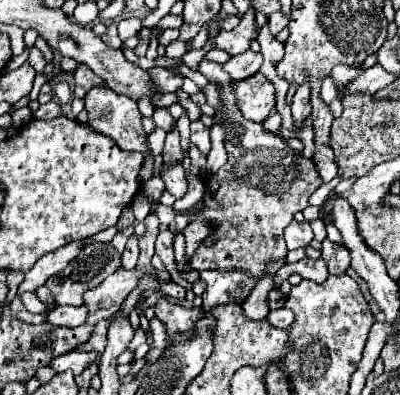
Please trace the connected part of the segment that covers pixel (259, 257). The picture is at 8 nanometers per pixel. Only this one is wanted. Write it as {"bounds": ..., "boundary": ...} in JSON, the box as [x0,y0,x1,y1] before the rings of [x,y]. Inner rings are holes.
{"bounds":[183,63,321,275],"boundary":[[[201,63],[199,71],[209,81],[217,81],[223,87],[220,110],[215,109],[213,119],[214,122],[225,121],[225,147],[229,161],[215,175],[203,179],[205,193],[199,201],[199,211],[183,213],[187,221],[211,221],[211,237],[215,237],[213,245],[199,245],[191,257],[191,267],[197,271],[241,267],[253,275],[261,275],[259,271],[265,261],[287,255],[283,229],[297,211],[303,211],[309,205],[309,197],[321,187],[321,179],[314,163],[301,152],[290,148],[281,137],[261,129],[260,123],[241,117],[233,99],[231,77],[219,63]]]}

